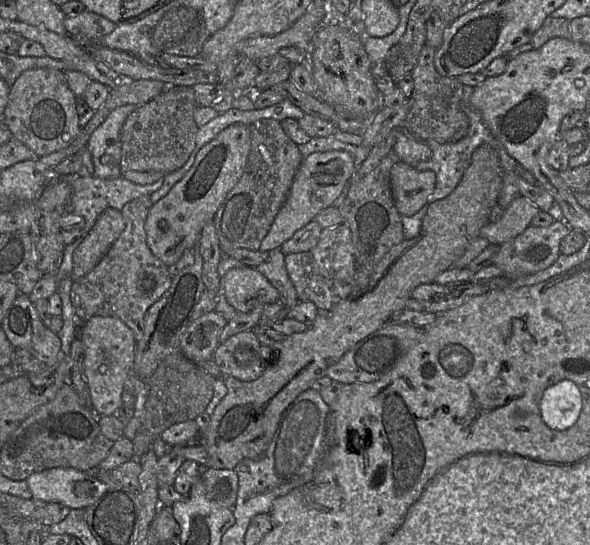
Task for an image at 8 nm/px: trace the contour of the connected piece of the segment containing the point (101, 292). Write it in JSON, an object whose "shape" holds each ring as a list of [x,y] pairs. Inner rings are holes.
{"shape":[[[144,195],[141,197],[138,197],[136,199],[131,200],[130,202],[126,203],[121,211],[121,214],[123,216],[124,222],[125,222],[125,228],[121,235],[118,237],[118,239],[112,244],[112,246],[109,248],[107,253],[103,256],[103,258],[100,260],[100,262],[85,276],[82,278],[73,281],[71,291],[70,291],[70,299],[71,303],[74,308],[74,312],[76,315],[76,319],[79,323],[83,323],[84,321],[88,320],[89,318],[93,316],[112,316],[112,317],[118,317],[120,320],[122,320],[133,332],[136,342],[141,340],[143,333],[144,333],[144,316],[148,310],[148,308],[154,304],[171,286],[173,277],[169,273],[169,268],[166,266],[160,259],[155,257],[151,250],[149,249],[146,241],[146,232],[145,232],[145,222],[149,213],[150,208],[153,206],[153,202],[151,201],[151,198],[149,195]]]}

